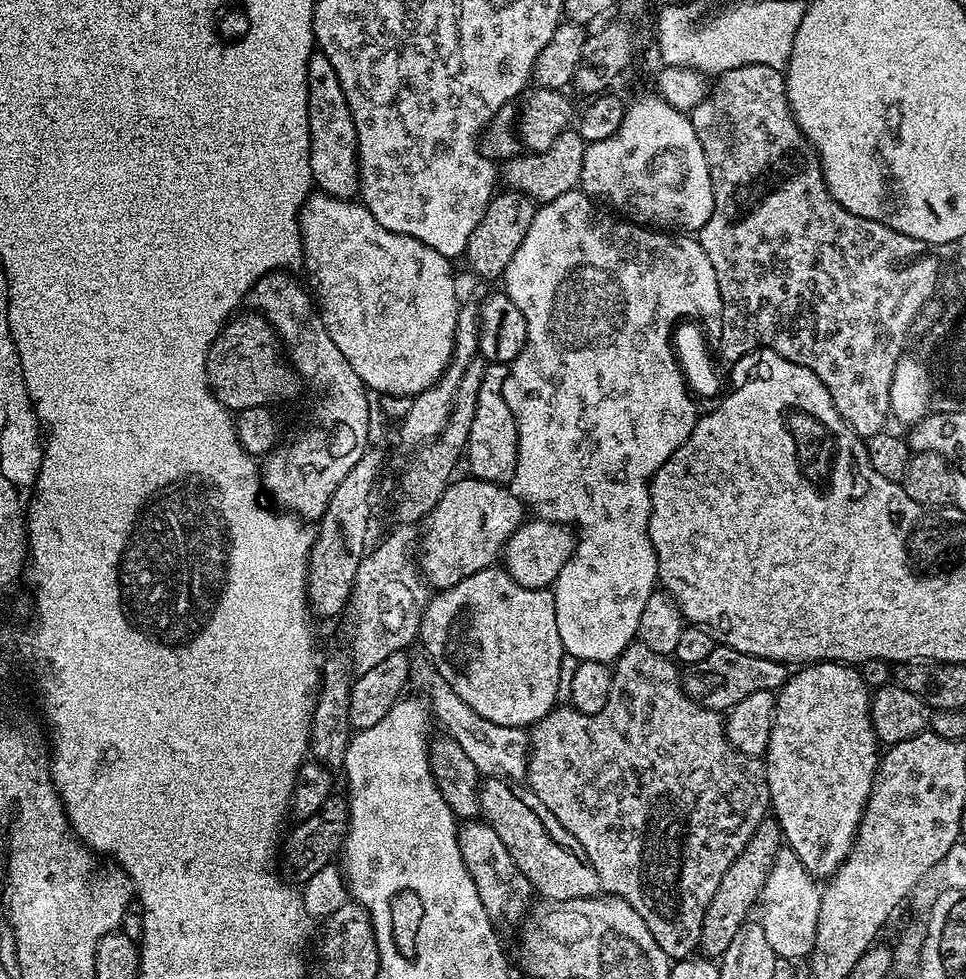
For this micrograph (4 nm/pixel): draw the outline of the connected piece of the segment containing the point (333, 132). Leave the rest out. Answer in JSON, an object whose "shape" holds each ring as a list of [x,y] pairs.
{"shape":[[[319,50],[310,58],[308,67],[308,113],[310,114],[310,162],[313,173],[359,173],[360,163],[356,157],[358,134],[354,126],[354,118],[350,114],[346,94],[342,94],[342,82],[338,82],[338,74],[334,66],[330,66],[330,58],[326,58],[326,54]]]}

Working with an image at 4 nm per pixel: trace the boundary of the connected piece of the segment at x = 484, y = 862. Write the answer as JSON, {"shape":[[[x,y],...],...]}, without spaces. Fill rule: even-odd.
{"shape":[[[477,818],[461,823],[458,828],[458,850],[462,850],[462,862],[474,878],[474,886],[478,890],[478,898],[482,898],[482,906],[486,906],[486,914],[497,925],[519,925],[533,907],[534,889],[532,883],[518,870],[514,858],[510,858],[510,850],[506,850],[502,838],[494,834],[492,825]]]}

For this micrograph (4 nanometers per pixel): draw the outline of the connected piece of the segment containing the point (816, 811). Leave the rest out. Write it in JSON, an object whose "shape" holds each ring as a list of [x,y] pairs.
{"shape":[[[821,662],[801,667],[789,675],[788,681],[784,683],[776,692],[776,713],[774,722],[770,730],[770,742],[766,753],[766,767],[768,770],[768,785],[770,786],[770,798],[772,799],[770,808],[774,813],[774,818],[780,824],[780,831],[787,847],[792,848],[794,854],[801,859],[802,864],[812,877],[831,878],[836,875],[836,871],[842,866],[842,862],[848,857],[848,851],[852,848],[852,843],[856,840],[856,831],[860,825],[860,819],[864,813],[864,807],[868,804],[868,799],[872,793],[872,784],[876,781],[876,767],[880,764],[882,755],[881,745],[876,739],[876,731],[872,729],[872,719],[870,718],[870,689],[864,684],[859,671],[855,667],[847,664],[833,664],[831,662]]]}

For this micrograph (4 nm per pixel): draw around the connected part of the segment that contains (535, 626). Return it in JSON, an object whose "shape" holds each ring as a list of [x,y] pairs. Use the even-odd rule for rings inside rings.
{"shape":[[[493,566],[478,570],[478,574],[474,574],[470,578],[462,578],[462,582],[458,582],[453,588],[437,591],[429,599],[428,609],[424,611],[424,621],[420,623],[419,639],[422,644],[424,640],[423,651],[431,658],[432,665],[436,667],[438,674],[442,674],[442,678],[446,678],[446,682],[450,682],[450,690],[454,690],[454,694],[458,694],[458,698],[462,698],[462,702],[466,702],[466,706],[470,706],[470,710],[474,710],[474,714],[482,714],[482,718],[486,718],[486,722],[498,722],[498,726],[527,729],[529,726],[537,724],[547,712],[557,707],[556,695],[558,694],[562,658],[566,655],[566,640],[565,637],[564,640],[560,637],[560,620],[556,617],[556,600],[550,593],[548,588],[518,586],[518,582],[514,582],[514,578],[510,578],[510,574],[505,572],[503,567]]]}

